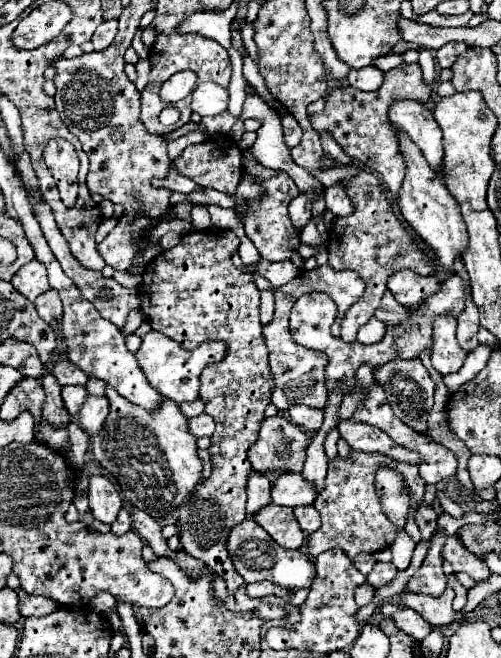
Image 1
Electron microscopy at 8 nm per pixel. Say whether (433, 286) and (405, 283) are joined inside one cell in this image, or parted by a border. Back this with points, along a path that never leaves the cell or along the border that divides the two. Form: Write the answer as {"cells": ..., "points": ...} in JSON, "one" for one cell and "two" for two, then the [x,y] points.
{"cells":"one","points":[[410,282]]}

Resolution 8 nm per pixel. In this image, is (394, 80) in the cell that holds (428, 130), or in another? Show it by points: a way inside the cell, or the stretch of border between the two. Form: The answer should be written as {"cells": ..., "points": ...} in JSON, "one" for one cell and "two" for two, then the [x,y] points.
{"cells":"two","points":[[397,133],[397,131],[389,121],[389,107],[391,107],[393,103],[405,99],[427,103]]}

